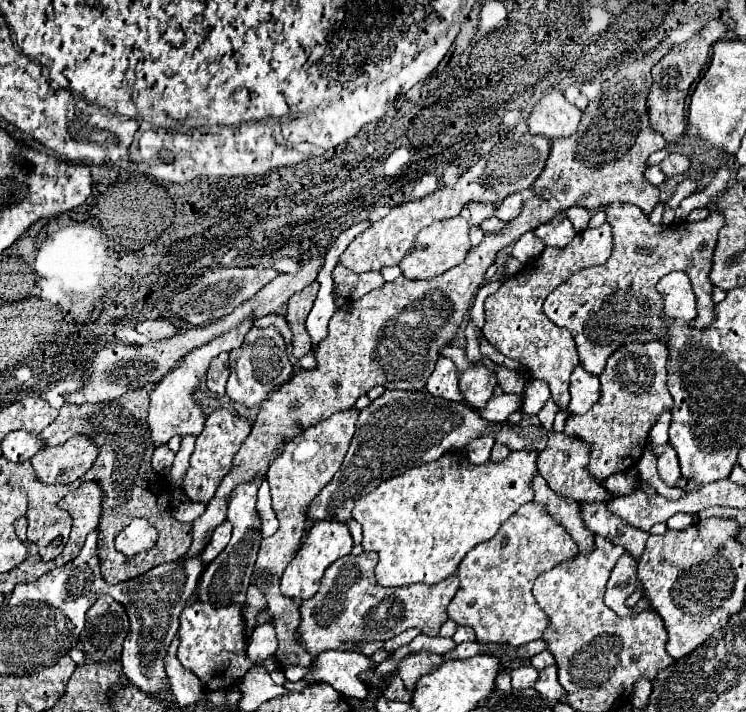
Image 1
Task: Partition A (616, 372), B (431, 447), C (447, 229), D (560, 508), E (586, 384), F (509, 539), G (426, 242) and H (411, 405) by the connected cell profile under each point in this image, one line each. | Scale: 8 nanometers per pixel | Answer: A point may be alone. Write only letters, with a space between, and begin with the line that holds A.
A
B H
C G
D
E
F

